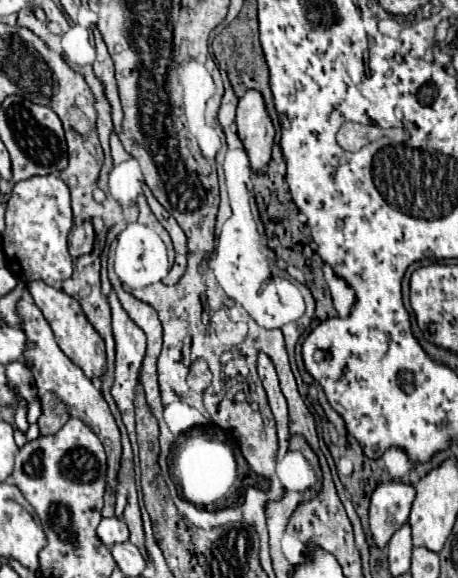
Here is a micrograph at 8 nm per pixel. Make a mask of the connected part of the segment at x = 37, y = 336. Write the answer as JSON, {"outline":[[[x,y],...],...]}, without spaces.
{"outline":[[[26,295],[22,301],[18,301],[18,311],[22,315],[22,329],[28,335],[28,347],[24,351],[24,361],[28,363],[36,387],[38,387],[38,399],[42,403],[42,415],[38,417],[40,435],[52,435],[56,433],[70,417],[76,417],[90,425],[90,429],[98,435],[102,441],[106,455],[108,455],[108,479],[106,479],[106,497],[104,497],[104,517],[114,517],[114,499],[116,499],[116,477],[122,457],[122,443],[120,443],[120,431],[114,421],[114,415],[110,413],[108,403],[104,401],[102,393],[92,385],[92,381],[82,373],[78,365],[74,365],[58,346],[56,337],[44,319],[42,311],[34,305],[30,295]]]}

